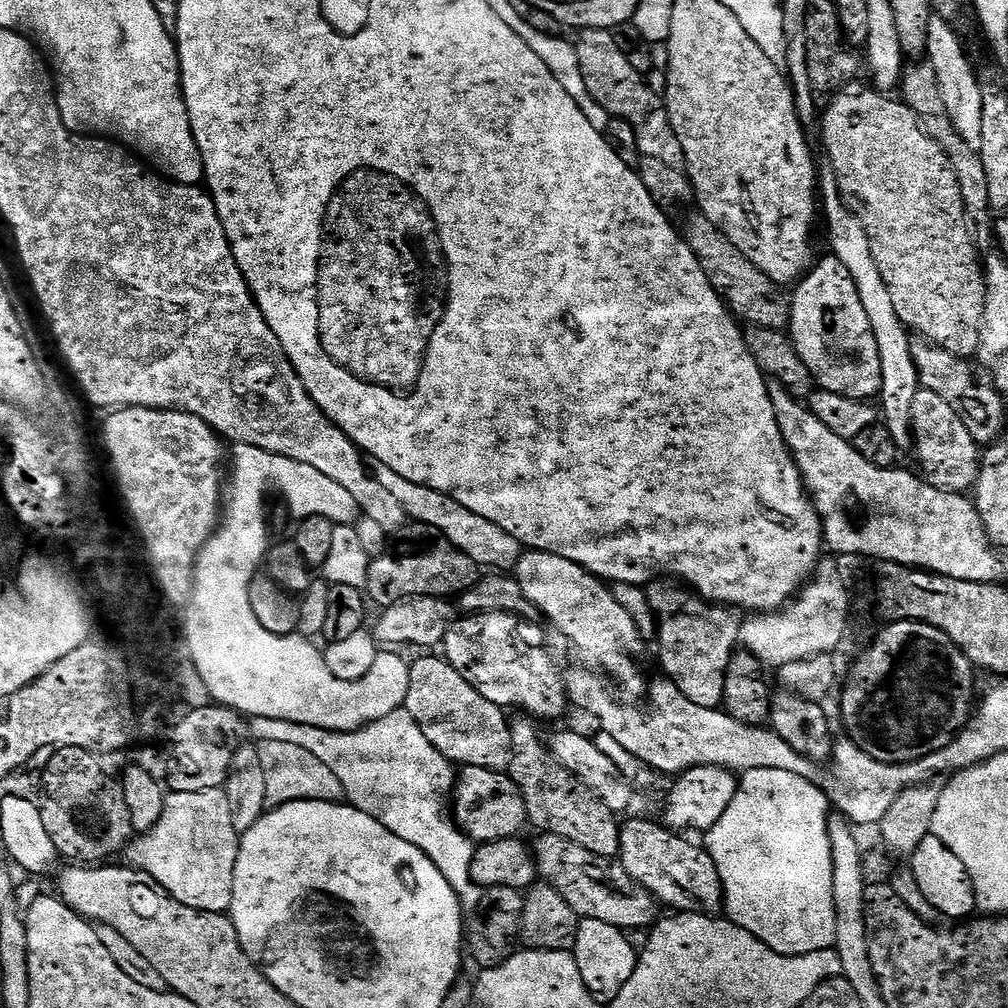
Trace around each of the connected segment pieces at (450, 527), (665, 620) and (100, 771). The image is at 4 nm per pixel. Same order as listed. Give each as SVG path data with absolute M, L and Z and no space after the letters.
M367 457L366 463L369 474L402 505L404 515L409 521L417 520L418 523L433 528L436 531L433 533L458 546L462 554L474 558L474 562L479 564L481 569L508 570L520 559L522 545L518 542L518 538L506 534L502 526L494 526L494 522L482 518L482 514L474 514L474 510L466 510L466 506L454 502L454 498L438 490L430 490L425 484L409 482L407 478L402 478L402 474L394 474L394 470L390 470L390 466L382 466L378 458Z
M657 578L646 588L658 632L660 628L663 675L673 680L690 702L698 702L698 706L707 708L720 708L724 699L724 671L740 640L742 620L736 617L739 615L733 609L717 606L683 590L688 591L668 578Z
M81 748L55 749L49 764L42 771L44 778L44 800L40 804L42 823L46 826L46 834L50 834L50 842L54 842L57 853L64 856L65 861L79 862L84 866L96 866L108 862L112 855L123 853L133 839L131 816L126 798L123 797L121 785L108 777L108 772L99 764L97 757Z

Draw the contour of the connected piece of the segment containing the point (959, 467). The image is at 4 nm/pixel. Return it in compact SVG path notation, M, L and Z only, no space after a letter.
M920 390L910 402L910 432L911 428L920 439L916 452L920 455L923 475L928 483L947 492L967 493L976 483L982 452L960 416L946 402L942 402L938 394Z

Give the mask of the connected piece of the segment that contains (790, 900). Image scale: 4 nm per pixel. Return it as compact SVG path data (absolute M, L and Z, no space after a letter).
M750 770L739 777L736 793L730 806L726 806L726 814L718 818L718 822L706 833L706 847L710 858L714 858L714 866L720 875L724 887L723 911L727 919L742 930L754 934L770 950L783 956L801 956L814 954L814 950L826 950L836 947L836 907L834 906L834 866L832 865L832 847L828 837L828 817L830 801L817 784L811 784L798 774L790 774L790 770Z

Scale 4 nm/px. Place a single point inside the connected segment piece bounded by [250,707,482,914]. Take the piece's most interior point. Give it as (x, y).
(387, 769)

